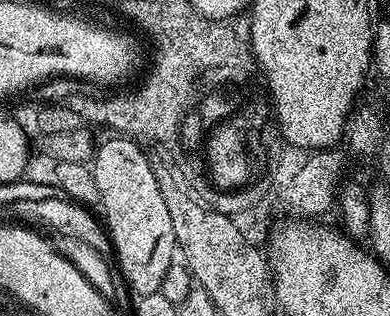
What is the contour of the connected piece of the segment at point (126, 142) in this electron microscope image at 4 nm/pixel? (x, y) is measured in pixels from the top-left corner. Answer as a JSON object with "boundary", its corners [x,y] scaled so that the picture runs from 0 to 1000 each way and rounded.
{"boundary":[[[336,434],[277,437],[287,440],[249,462],[231,516],[241,585],[251,585],[254,652],[267,655],[262,693],[331,924],[349,940],[397,934],[415,902],[415,877],[426,877],[426,851],[436,851],[456,807],[446,709],[436,703],[426,636],[415,636],[400,528],[369,494],[359,468],[367,462]]]}

